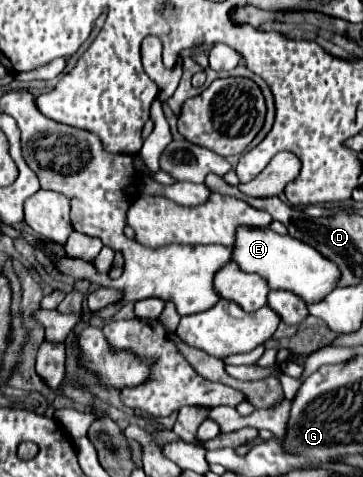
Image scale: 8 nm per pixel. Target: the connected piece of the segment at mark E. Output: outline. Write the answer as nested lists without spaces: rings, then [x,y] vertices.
[[[238,227],[232,261],[238,265],[240,271],[256,273],[264,277],[270,289],[292,291],[298,297],[302,297],[306,303],[322,301],[336,287],[336,281],[340,279],[340,271],[336,265],[332,265],[330,259],[320,255],[310,245],[290,235],[278,235],[272,229]]]

